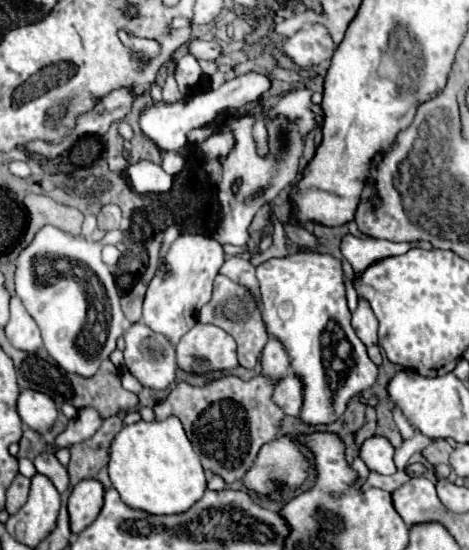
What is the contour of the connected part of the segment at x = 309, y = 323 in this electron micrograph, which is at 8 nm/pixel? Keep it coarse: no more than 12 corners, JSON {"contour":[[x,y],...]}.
{"contour":[[300,250],[256,268],[268,334],[332,424],[378,368],[350,326],[344,274]]}

